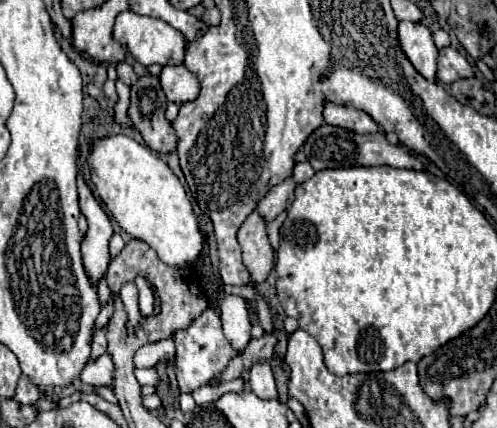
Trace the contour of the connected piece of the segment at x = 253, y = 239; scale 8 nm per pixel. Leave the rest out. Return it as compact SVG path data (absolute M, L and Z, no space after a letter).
M252 211L238 229L242 259L254 283L262 283L272 269L274 251L268 241L268 225L258 211Z

